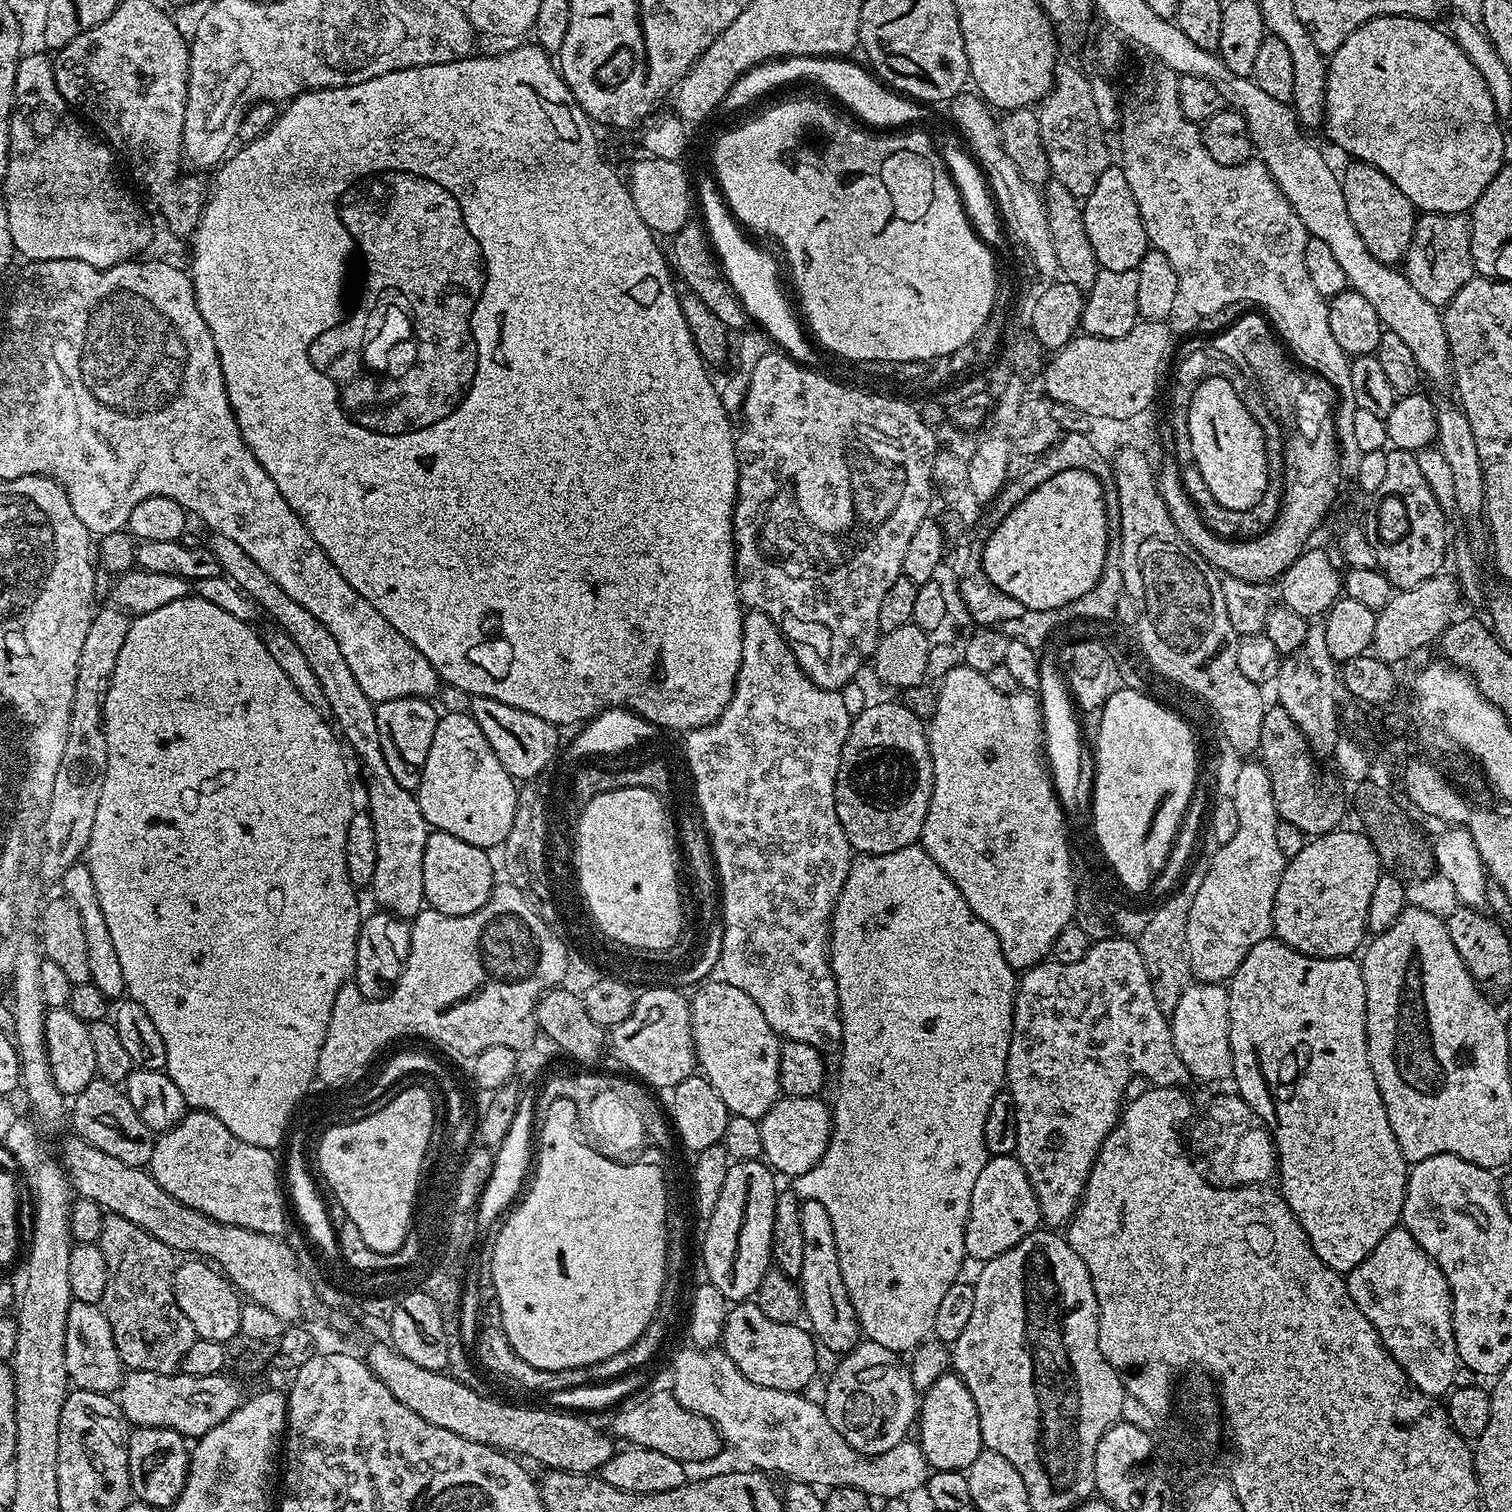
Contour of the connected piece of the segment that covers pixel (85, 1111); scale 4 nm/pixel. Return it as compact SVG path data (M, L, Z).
M94 1079L88 1083L70 1104L70 1128L80 1139L90 1146L102 1150L102 1154L110 1154L110 1158L118 1158L118 1162L126 1162L126 1166L144 1168L151 1165L154 1134L138 1118L138 1110L130 1106L130 1098L123 1087L111 1084L108 1080Z

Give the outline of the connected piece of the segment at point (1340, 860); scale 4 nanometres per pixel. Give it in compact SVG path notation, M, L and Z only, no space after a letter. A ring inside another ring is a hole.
M1337 830L1311 837L1304 843L1301 852L1294 854L1294 858L1284 865L1282 882L1278 882L1278 890L1274 894L1272 931L1275 939L1289 944L1296 952L1329 960L1339 956L1351 957L1352 951L1365 943L1370 898L1374 895L1374 885L1378 883L1382 869L1370 838L1365 836L1363 831L1355 831Z

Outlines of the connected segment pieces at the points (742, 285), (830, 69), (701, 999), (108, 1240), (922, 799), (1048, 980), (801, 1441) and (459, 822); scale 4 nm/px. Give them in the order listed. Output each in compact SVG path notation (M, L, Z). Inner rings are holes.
M711 175L704 176L694 188L698 197L698 208L704 211L702 223L707 231L708 239L711 240L716 258L720 267L724 269L724 276L728 284L736 292L736 297L743 302L744 311L761 329L771 337L773 341L793 360L800 361L808 366L813 363L816 352L808 345L809 337L802 327L801 321L792 317L792 308L780 289L780 280L776 277L776 264L756 244L751 244L744 235L745 229L741 227L735 216L728 210L724 203L723 195ZM800 324L801 328L800 329ZM804 332L805 336L804 337Z
M790 56L781 57L779 60L770 60L740 76L738 82L727 92L722 105L723 109L740 110L786 84L810 80L828 90L860 119L864 120L865 122L862 122L865 125L870 124L869 127L878 126L880 128L877 129L880 130L892 130L895 129L892 128L894 126L904 128L923 118L925 107L921 103L900 94L884 82L877 80L864 66L863 69L846 60L848 59L823 56Z
M723 978L701 983L691 993L688 1009L699 1071L718 1090L718 1098L726 1102L731 1115L758 1122L782 1095L778 1078L781 1037L766 1022L758 1002Z
M105 1215L98 1241L106 1258L108 1281L100 1299L106 1322L114 1334L120 1361L133 1372L175 1374L181 1371L186 1350L198 1339L190 1318L182 1314L174 1298L172 1283L178 1263L177 1253L158 1242L146 1230L121 1216Z
M888 700L881 704L869 703L859 714L852 717L852 725L840 755L834 798L838 822L853 853L881 856L913 847L922 834L933 790L934 762L928 745L925 721L918 719L904 703L891 704Z
M1097 940L1091 945L1082 958L1082 962L1073 964L1063 964L1054 959L1049 959L1042 964L1035 964L1033 968L1027 969L1019 977L1016 985L1016 997L1012 1003L1012 1038L1010 1044L1010 1054L1006 1058L1006 1090L1012 1095L1012 1101L1016 1107L1016 1117L1018 1118L1018 1142L1014 1153L1019 1160L1022 1170L1026 1170L1026 1178L1030 1178L1030 1186L1038 1198L1041 1221L1049 1229L1060 1230L1071 1221L1076 1215L1077 1208L1084 1198L1084 1188L1090 1178L1090 1170L1094 1166L1096 1156L1100 1153L1100 1148L1104 1145L1104 1140L1116 1129L1122 1111L1122 1103L1126 1096L1126 1089L1133 1083L1135 1072L1141 1072L1143 1079L1148 1082L1156 1082L1159 1076L1164 1076L1167 1072L1176 1072L1182 1078L1188 1076L1188 1071L1184 1064L1178 1063L1174 1042L1172 1039L1172 1029L1169 1017L1158 1010L1158 1002L1154 1002L1154 990L1150 990L1150 974L1146 974L1146 962L1142 962L1140 945L1134 940Z
M687 1346L676 1356L676 1365L672 1368L672 1385L670 1391L673 1396L678 1398L678 1402L686 1410L690 1410L694 1414L698 1414L702 1418L712 1420L714 1426L720 1431L720 1436L724 1439L725 1445L729 1449L733 1448L742 1459L745 1460L745 1465L751 1466L753 1469L759 1470L765 1474L777 1474L781 1472L784 1476L789 1476L789 1481L798 1484L811 1484L817 1490L831 1490L833 1488L857 1488L863 1492L867 1492L869 1497L883 1498L884 1500L894 1500L897 1498L911 1497L911 1492L916 1492L925 1487L928 1483L930 1469L926 1462L926 1454L922 1454L922 1446L919 1442L912 1438L906 1438L902 1442L898 1442L898 1446L890 1446L890 1450L886 1450L877 1456L862 1456L854 1450L854 1446L850 1446L846 1442L846 1438L842 1438L842 1434L838 1434L838 1430L834 1430L834 1426L830 1426L830 1418L826 1418L823 1407L819 1403L816 1404L812 1400L807 1400L807 1395L798 1392L787 1392L786 1390L770 1390L766 1386L758 1386L754 1382L750 1382L746 1378L746 1374L742 1374L742 1370L738 1370L738 1366L734 1366L734 1362L730 1362L730 1358L724 1352L723 1347L715 1348L697 1348L695 1346Z
M445 711L441 715L438 726L434 730L434 739L430 741L430 754L426 754L426 770L422 770L422 782L414 791L416 793L416 801L426 818L429 829L445 832L446 834L454 834L454 838L462 838L462 842L470 842L470 846L478 846L485 850L499 849L514 826L514 814L516 813L516 802L518 799L517 781L513 780L512 775L504 769L502 762L498 762L498 754L494 754L490 742L486 742L486 734L482 734L482 730L478 727L478 722L474 722L474 718L468 712Z

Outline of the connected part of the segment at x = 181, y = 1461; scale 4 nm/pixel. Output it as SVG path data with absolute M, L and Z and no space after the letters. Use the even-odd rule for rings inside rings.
M133 1427L128 1433L128 1469L132 1495L152 1508L171 1509L180 1496L190 1467L190 1444L169 1428Z

